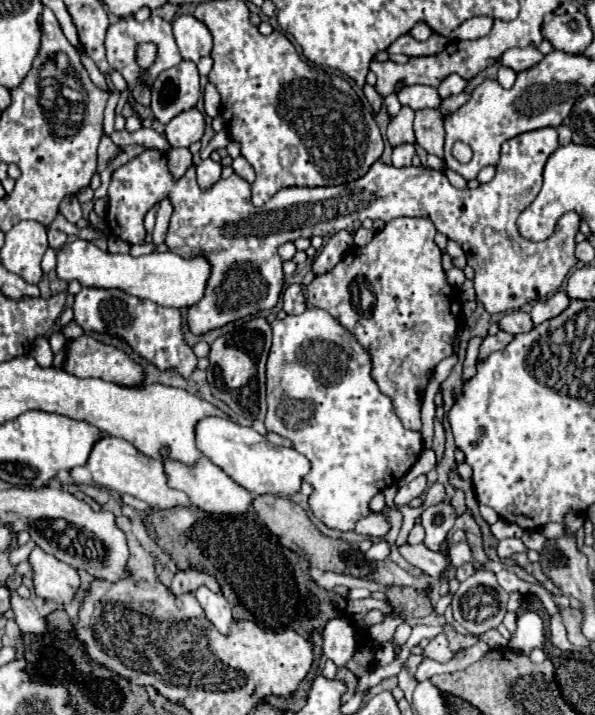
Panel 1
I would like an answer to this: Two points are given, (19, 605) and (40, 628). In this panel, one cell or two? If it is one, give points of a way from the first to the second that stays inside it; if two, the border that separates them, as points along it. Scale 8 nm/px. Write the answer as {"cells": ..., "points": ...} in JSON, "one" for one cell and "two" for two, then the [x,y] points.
{"cells":"one","points":[[30,616]]}

